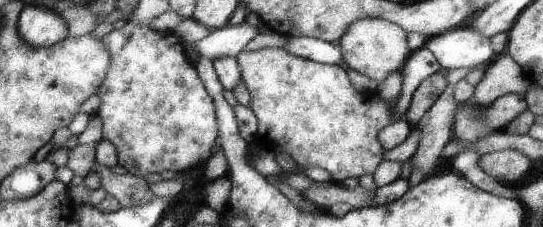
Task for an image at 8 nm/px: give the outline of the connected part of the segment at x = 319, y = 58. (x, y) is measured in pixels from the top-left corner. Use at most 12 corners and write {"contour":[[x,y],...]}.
{"contour":[[307,36],[282,46],[291,55],[343,65],[338,47]]}

